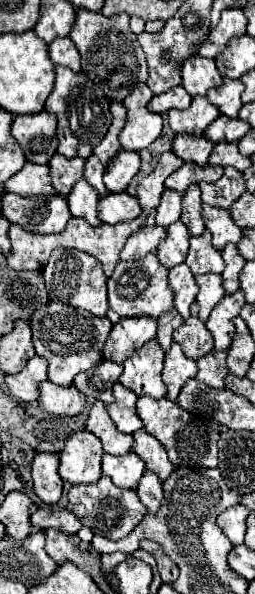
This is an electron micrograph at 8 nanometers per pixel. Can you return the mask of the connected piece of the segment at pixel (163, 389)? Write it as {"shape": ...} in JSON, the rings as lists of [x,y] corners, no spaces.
{"shape":[[[157,340],[145,342],[145,346],[141,346],[131,358],[123,362],[125,370],[119,382],[137,396],[163,398],[167,394],[167,386],[161,380],[163,358],[165,352],[161,350]]]}

